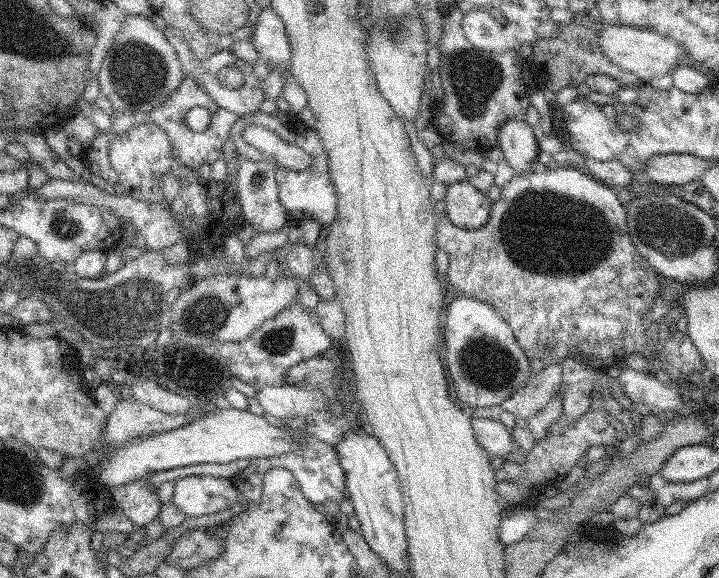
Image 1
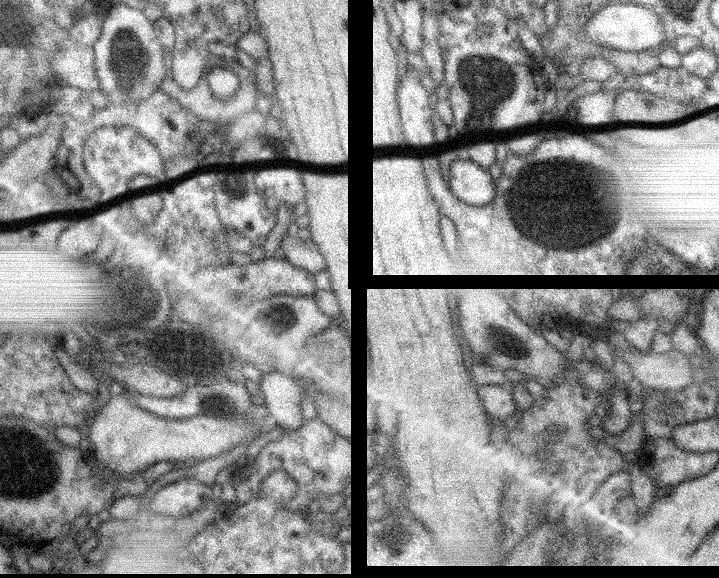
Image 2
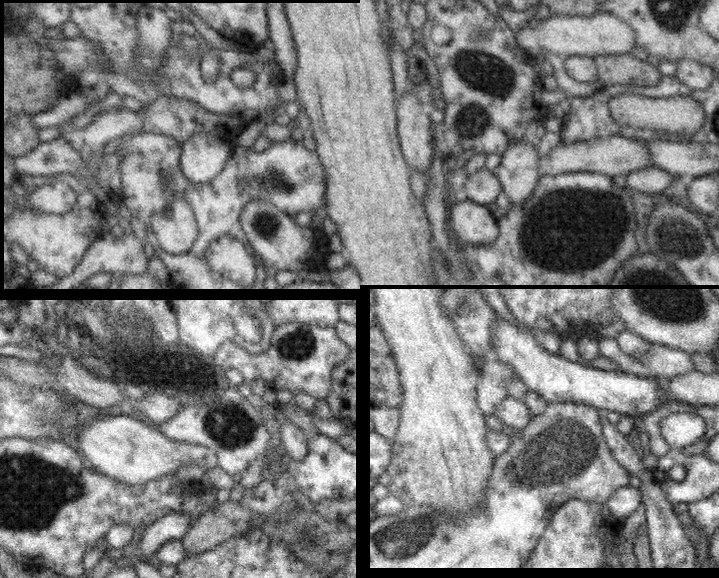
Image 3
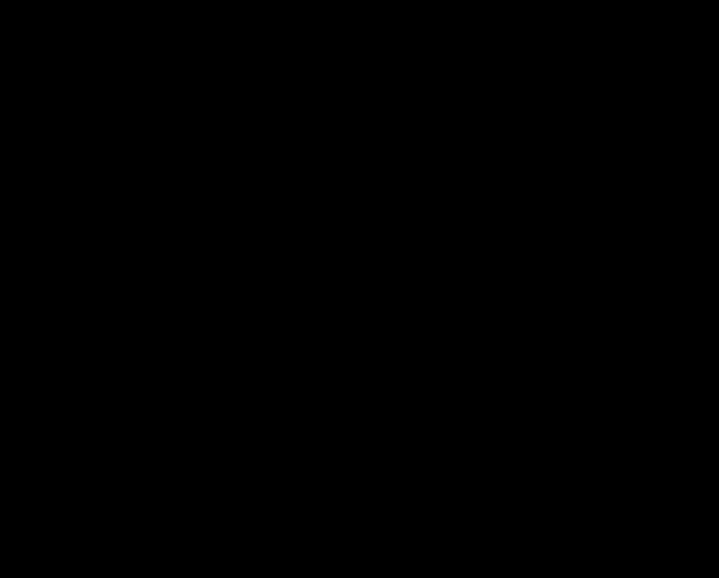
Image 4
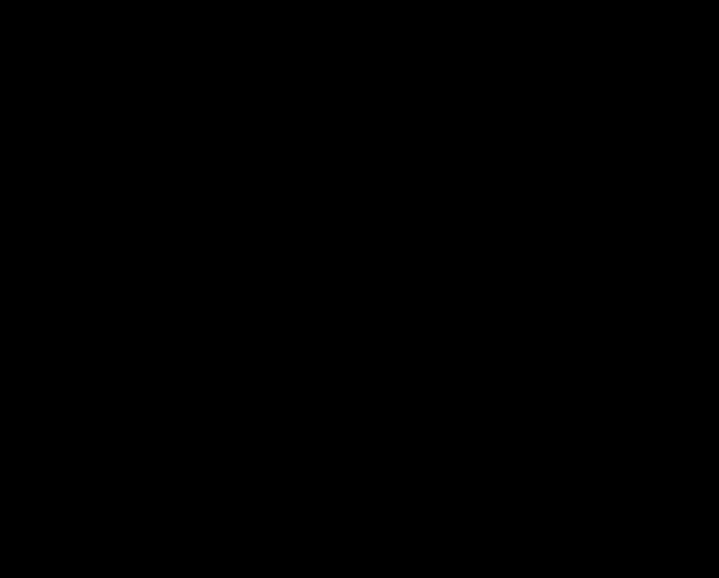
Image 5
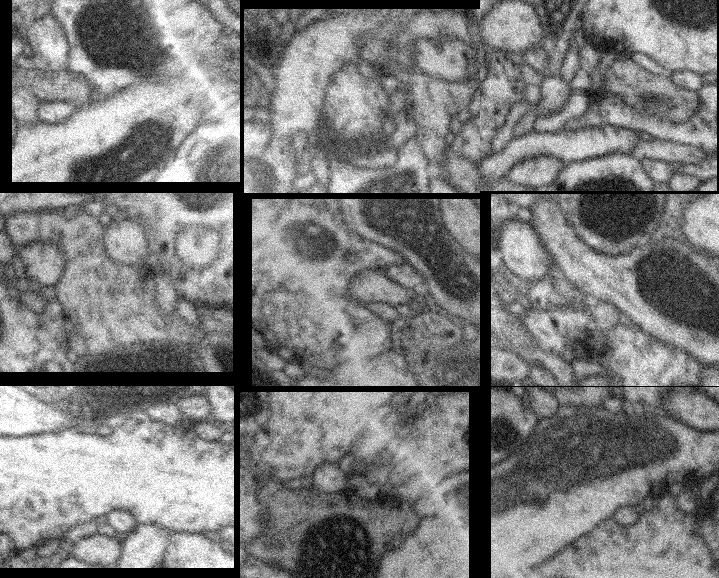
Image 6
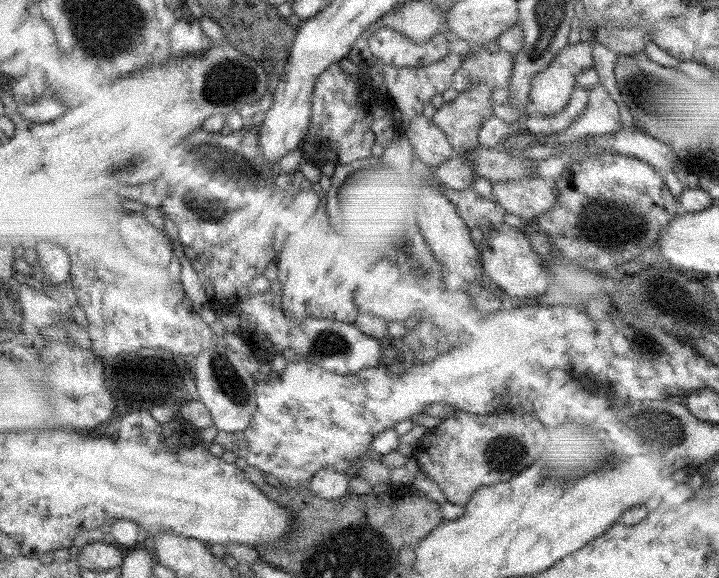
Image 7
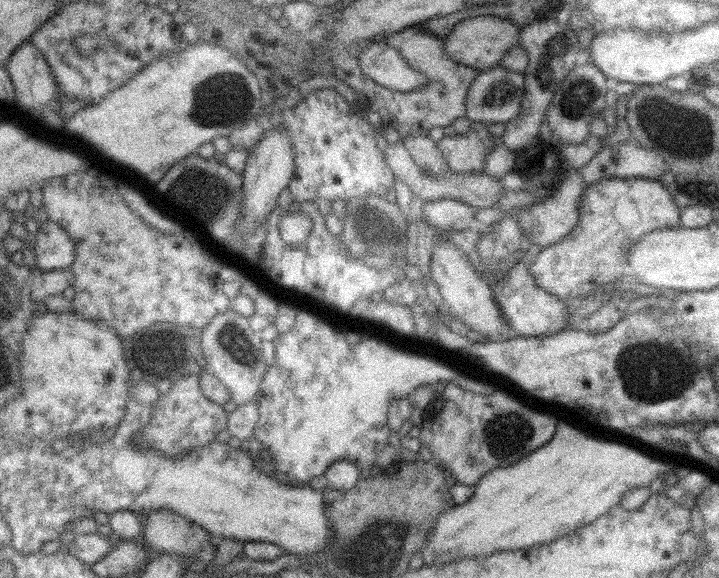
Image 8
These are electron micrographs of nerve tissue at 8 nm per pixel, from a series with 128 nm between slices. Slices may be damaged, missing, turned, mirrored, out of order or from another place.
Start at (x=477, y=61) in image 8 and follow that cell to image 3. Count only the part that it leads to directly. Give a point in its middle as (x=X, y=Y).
(x=601, y=35)

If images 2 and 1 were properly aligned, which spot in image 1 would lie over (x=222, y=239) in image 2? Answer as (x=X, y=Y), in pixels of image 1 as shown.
(x=244, y=253)

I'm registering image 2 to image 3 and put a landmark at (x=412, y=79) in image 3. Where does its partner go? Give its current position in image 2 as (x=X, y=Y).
(x=423, y=84)

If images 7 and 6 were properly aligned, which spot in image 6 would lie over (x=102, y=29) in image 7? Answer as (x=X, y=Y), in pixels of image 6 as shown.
(x=113, y=31)

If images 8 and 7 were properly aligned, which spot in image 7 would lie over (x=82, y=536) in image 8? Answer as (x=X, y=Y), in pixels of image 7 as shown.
(x=85, y=541)

